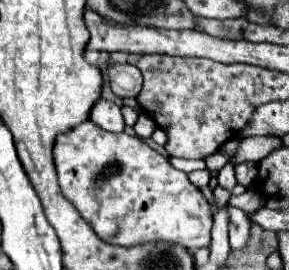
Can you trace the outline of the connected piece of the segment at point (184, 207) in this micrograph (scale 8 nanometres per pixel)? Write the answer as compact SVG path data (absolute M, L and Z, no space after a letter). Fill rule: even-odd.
M86 120L76 128L70 128L70 132L60 134L56 138L52 152L64 198L74 204L74 208L80 212L86 224L98 234L100 240L126 248L148 242L164 242L182 246L190 254L194 254L198 248L210 248L212 212L206 198L188 180L186 172L176 170L168 162L168 158L152 150L142 138L130 136L126 132L112 134L92 124L92 120Z

